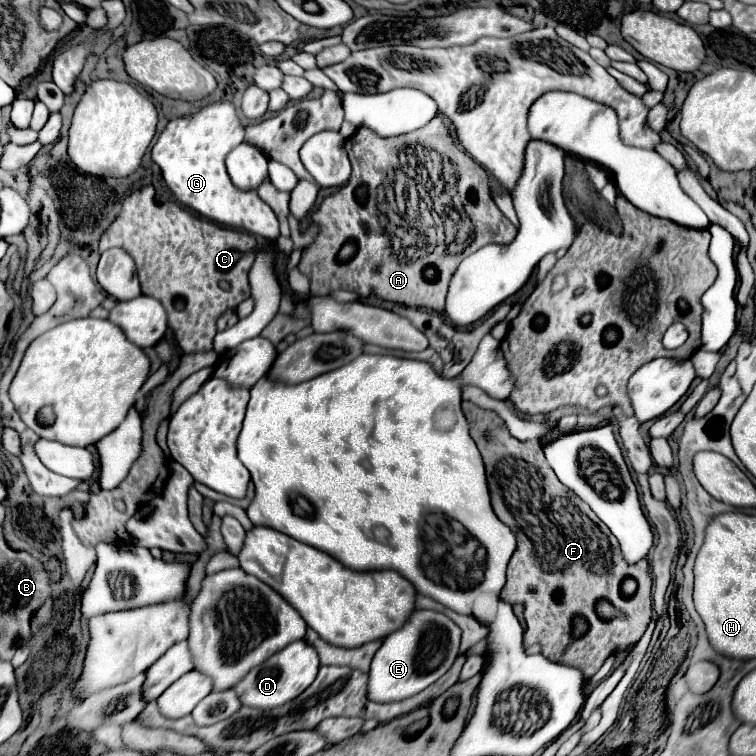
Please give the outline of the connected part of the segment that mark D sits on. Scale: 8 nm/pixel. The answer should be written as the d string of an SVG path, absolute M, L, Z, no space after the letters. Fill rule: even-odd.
M296 640L296 642L288 644L284 650L276 652L264 664L256 666L244 680L240 680L234 686L234 692L238 694L238 698L244 706L260 708L260 710L278 708L278 706L284 706L286 702L294 700L296 696L300 696L316 678L318 668L320 668L320 662L318 662L316 650L310 644L306 644L304 640Z

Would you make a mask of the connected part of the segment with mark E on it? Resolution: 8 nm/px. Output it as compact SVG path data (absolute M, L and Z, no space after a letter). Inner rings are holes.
M414 610L402 628L384 638L380 650L372 658L370 680L368 680L368 698L372 702L398 702L406 700L430 684L434 684L458 656L460 646L460 628L444 614L434 610ZM418 630L420 630L420 648L418 648Z

